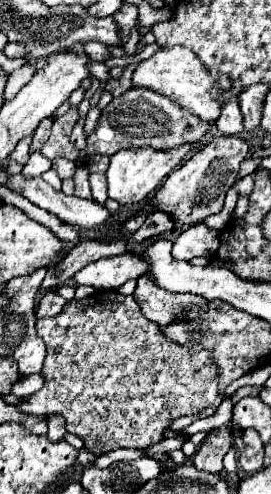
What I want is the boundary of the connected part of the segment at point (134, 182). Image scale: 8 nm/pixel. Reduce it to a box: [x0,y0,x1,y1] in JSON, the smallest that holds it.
[107,145,193,205]

